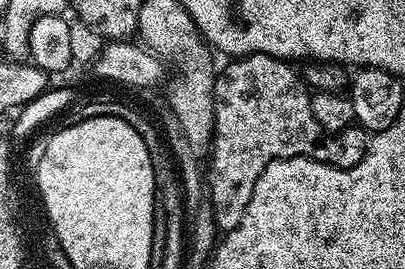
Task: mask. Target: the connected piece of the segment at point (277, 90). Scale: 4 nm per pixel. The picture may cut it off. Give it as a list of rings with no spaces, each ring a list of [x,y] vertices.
[[[246,54],[226,62],[229,63],[222,70],[220,67],[217,83],[213,85],[213,159],[209,162],[209,174],[207,170],[207,206],[212,210],[213,222],[221,232],[239,228],[239,220],[243,220],[243,212],[247,212],[247,200],[251,200],[251,192],[255,192],[255,184],[267,164],[280,158],[308,156],[316,162],[326,162],[328,166],[351,168],[363,160],[370,140],[366,130],[356,124],[348,126],[339,136],[328,134],[311,112],[310,87],[305,85],[296,69],[289,67],[292,65],[288,61],[266,54]]]

